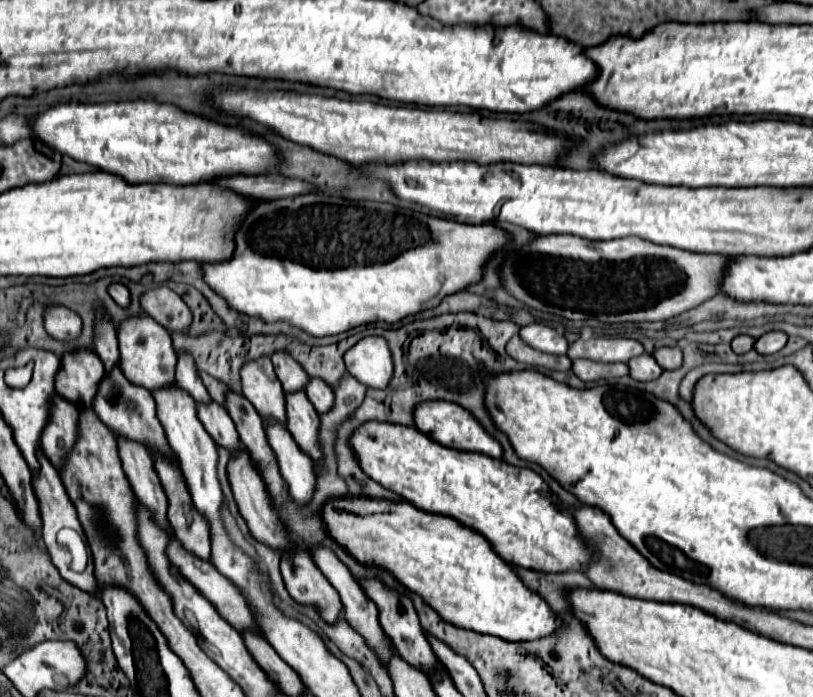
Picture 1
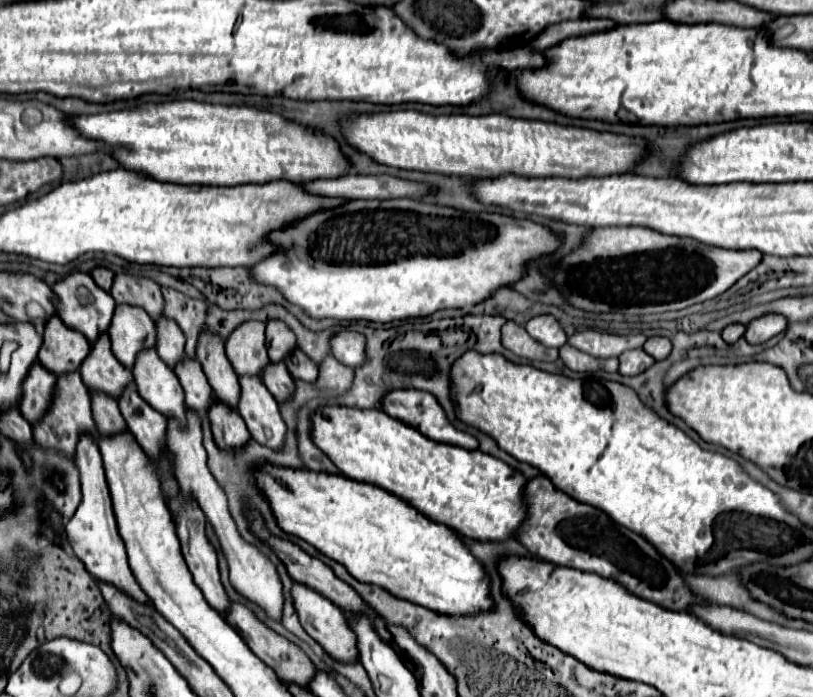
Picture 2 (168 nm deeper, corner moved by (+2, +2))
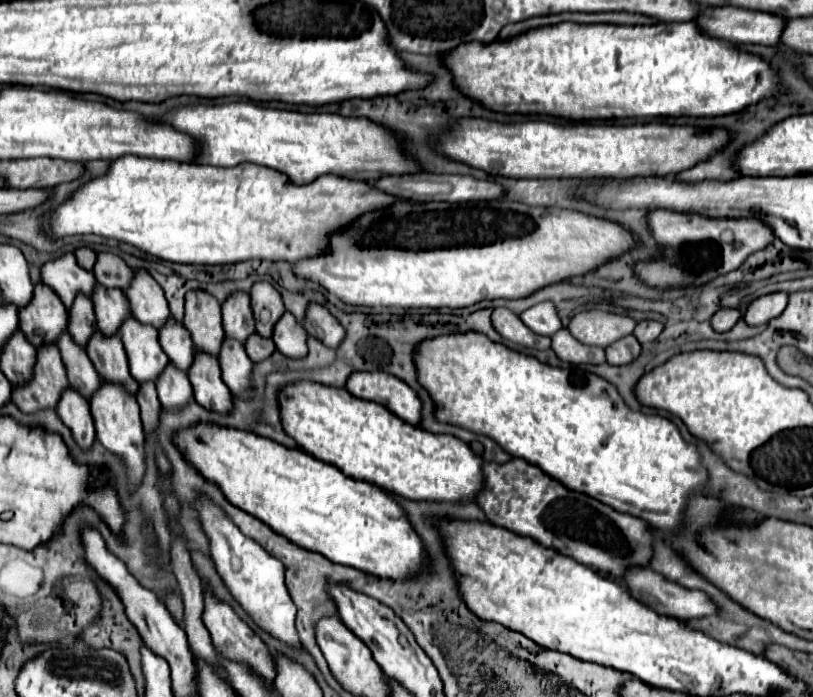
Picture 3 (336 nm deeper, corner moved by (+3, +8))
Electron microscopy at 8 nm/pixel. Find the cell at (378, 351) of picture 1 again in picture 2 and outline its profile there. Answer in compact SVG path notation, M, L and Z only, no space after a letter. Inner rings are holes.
M339 331L331 337L331 355L347 365L347 367L355 367L359 363L363 363L365 355L363 355L363 349L365 349L365 337L361 333L353 333L353 331Z

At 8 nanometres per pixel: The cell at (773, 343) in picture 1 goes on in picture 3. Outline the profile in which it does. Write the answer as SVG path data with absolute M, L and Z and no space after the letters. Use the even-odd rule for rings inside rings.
M770 293L770 295L762 295L758 299L754 299L748 307L748 311L744 313L744 321L750 327L756 325L764 325L768 321L772 321L774 317L778 317L788 305L788 295L786 293Z

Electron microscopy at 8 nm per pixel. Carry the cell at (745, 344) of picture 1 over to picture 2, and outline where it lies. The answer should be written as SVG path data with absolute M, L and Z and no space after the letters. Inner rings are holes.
M741 323L727 325L727 327L721 331L725 343L735 343L739 337L743 337L743 333L745 333L745 325L741 325Z

